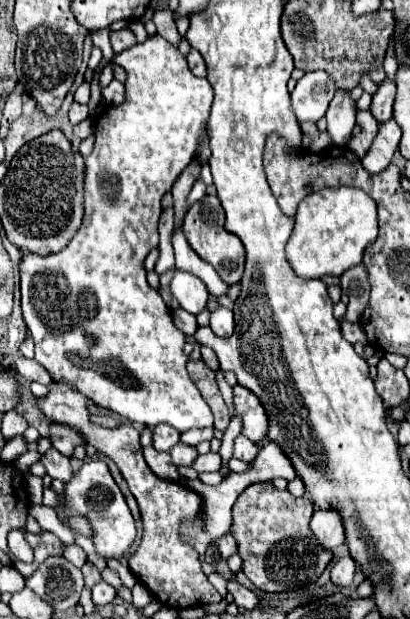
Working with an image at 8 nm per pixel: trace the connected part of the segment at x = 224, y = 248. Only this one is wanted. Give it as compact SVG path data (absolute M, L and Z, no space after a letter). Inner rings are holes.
M213 189L207 191L207 195L197 201L185 215L183 219L183 233L189 241L189 245L193 247L193 251L197 251L197 255L211 263L219 277L227 283L227 285L233 285L233 283L239 283L241 281L241 275L243 275L243 265L245 265L245 249L243 249L243 243L239 241L239 237L235 237L233 233L225 231L223 227L225 223L225 211L215 195Z

